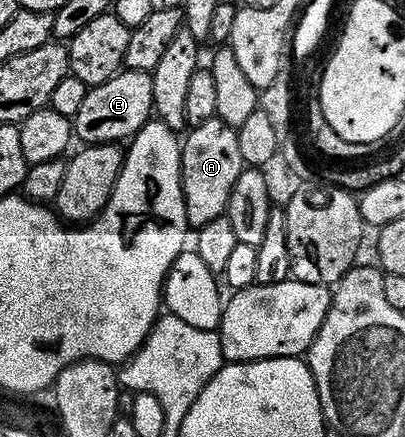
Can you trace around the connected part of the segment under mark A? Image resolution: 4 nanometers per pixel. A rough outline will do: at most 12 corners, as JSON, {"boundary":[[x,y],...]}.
{"boundary":[[220,118],[180,143],[184,213],[197,229],[226,214],[244,164]]}

